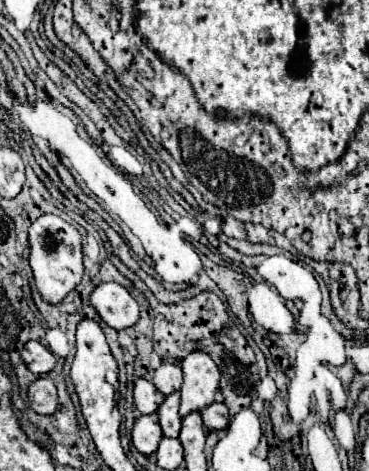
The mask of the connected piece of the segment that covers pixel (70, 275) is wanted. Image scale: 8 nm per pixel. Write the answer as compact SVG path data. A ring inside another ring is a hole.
M42 215L28 229L30 267L34 273L36 289L50 305L58 305L82 281L82 237L80 233L58 215Z

